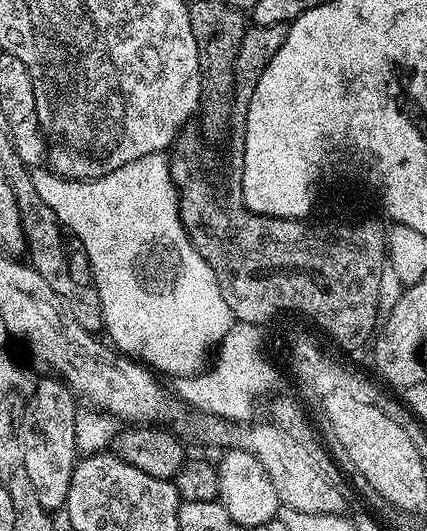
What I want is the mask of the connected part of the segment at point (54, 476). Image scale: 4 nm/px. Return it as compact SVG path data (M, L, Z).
M46 375L35 385L35 394L27 401L27 410L23 413L23 421L18 422L19 438L25 451L25 468L29 474L29 480L33 482L33 491L37 491L37 499L41 507L49 511L62 510L67 504L69 495L69 483L73 479L75 462L80 456L77 447L77 435L75 434L75 415L77 412L77 398L71 388L60 381L54 375Z

